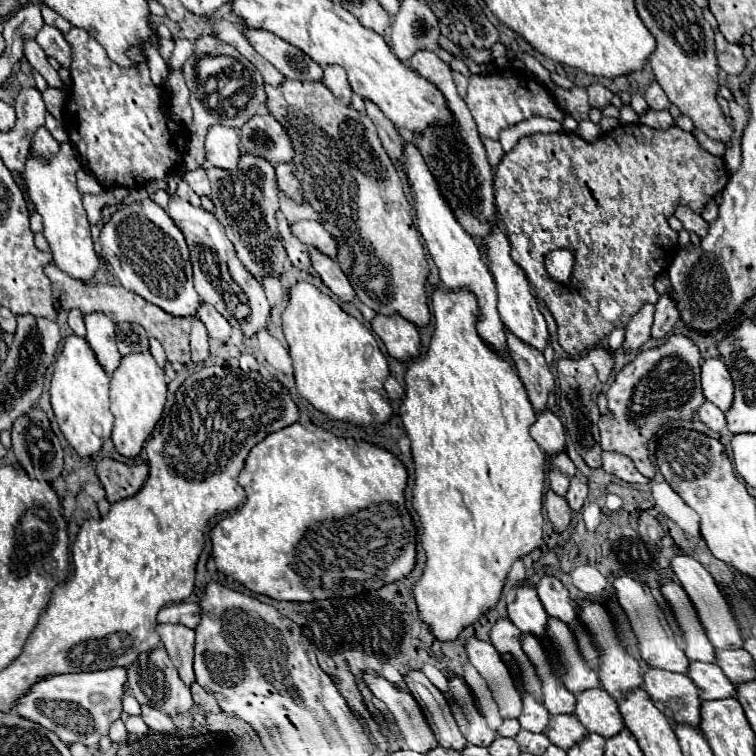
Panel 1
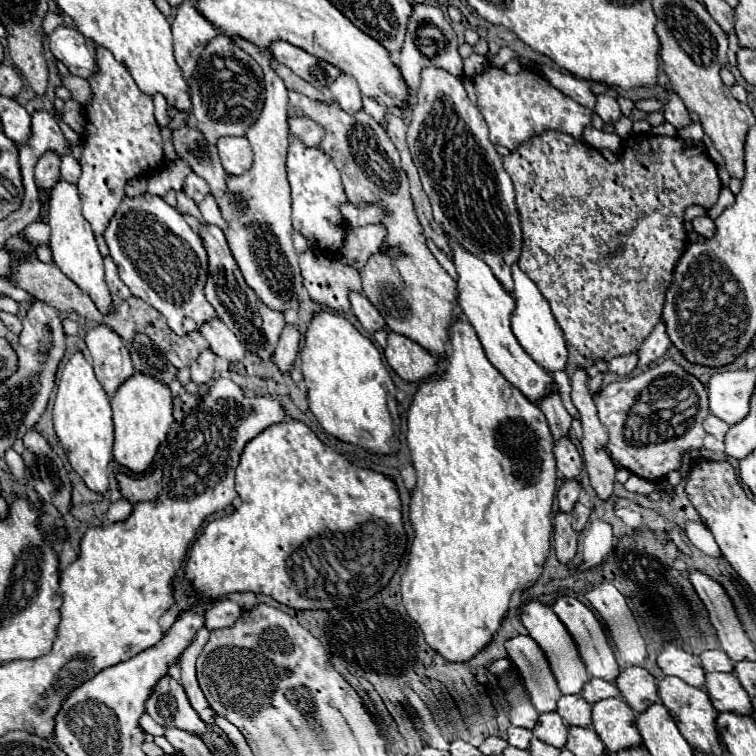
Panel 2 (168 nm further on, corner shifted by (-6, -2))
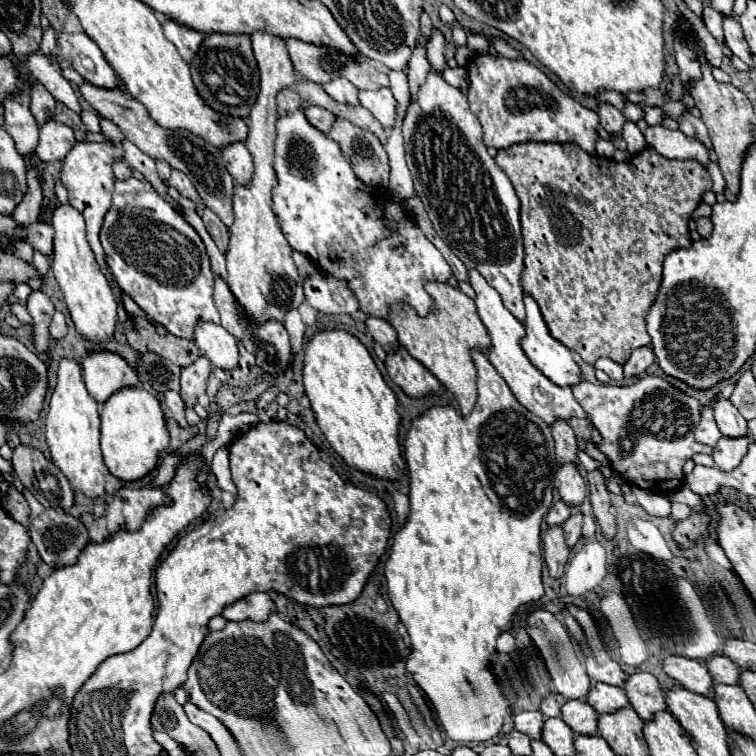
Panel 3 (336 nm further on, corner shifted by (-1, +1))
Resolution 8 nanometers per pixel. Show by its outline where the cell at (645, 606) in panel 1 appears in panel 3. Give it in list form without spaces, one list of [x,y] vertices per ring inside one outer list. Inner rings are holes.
[[[667,656],[663,660],[663,670],[671,678],[675,678],[681,686],[697,694],[709,694],[713,680],[699,660],[691,660],[685,656]]]

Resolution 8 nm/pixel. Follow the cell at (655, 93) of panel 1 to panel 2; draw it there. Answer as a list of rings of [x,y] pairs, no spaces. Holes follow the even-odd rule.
[[[670,95],[670,99],[666,101],[664,105],[664,119],[674,125],[676,129],[684,129],[688,125],[692,125],[692,119],[690,119],[690,113],[686,109],[686,105],[682,103],[682,99],[678,95]]]

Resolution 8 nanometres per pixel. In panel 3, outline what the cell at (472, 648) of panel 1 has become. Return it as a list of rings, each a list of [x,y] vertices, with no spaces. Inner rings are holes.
[[[519,712],[515,714],[513,722],[515,722],[515,730],[527,734],[529,738],[537,738],[537,740],[541,738],[541,726],[545,722],[541,712]]]

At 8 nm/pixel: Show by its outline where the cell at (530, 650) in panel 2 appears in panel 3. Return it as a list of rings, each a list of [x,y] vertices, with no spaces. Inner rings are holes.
[[[543,698],[541,700],[541,712],[545,716],[561,716],[561,706],[565,704],[565,698]]]

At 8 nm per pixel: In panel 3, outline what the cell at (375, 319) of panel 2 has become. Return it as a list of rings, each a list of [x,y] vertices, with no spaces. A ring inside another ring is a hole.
[[[367,316],[365,326],[367,326],[367,332],[373,336],[373,340],[377,344],[381,344],[385,352],[393,352],[393,348],[399,346],[397,334],[395,334],[395,330],[391,328],[391,324],[387,320],[381,320],[377,316]]]

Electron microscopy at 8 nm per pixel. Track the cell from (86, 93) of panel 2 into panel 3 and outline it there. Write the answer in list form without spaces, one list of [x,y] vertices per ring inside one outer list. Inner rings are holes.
[[[83,82],[79,86],[79,90],[81,90],[81,96],[93,106],[93,110],[99,116],[115,122],[121,128],[121,132],[125,134],[125,138],[131,140],[141,152],[145,152],[147,156],[151,156],[155,160],[165,160],[171,168],[187,174],[189,180],[195,184],[199,196],[203,198],[205,206],[211,208],[223,220],[225,226],[233,224],[233,210],[231,210],[233,202],[231,202],[231,198],[233,198],[235,184],[233,184],[233,178],[223,164],[219,148],[211,146],[209,142],[201,140],[199,136],[193,136],[191,132],[161,128],[159,124],[155,124],[155,120],[149,114],[145,114],[145,106],[125,90],[97,88],[95,84],[89,84],[89,82]]]

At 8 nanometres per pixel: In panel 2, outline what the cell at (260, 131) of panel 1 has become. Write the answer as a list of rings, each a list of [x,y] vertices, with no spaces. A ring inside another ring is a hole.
[[[298,117],[290,119],[290,135],[302,139],[308,147],[316,147],[324,139],[324,127],[308,117]]]

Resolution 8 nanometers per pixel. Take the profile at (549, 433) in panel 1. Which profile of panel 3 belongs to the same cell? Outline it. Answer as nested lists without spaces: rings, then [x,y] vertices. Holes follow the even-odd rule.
[[[573,462],[559,466],[557,478],[559,478],[561,500],[565,500],[573,508],[579,506],[583,502],[583,498],[587,496],[587,484],[585,484],[583,476],[579,474],[577,466]]]

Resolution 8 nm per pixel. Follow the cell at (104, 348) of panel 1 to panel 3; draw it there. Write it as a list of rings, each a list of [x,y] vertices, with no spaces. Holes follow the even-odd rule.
[[[91,350],[83,356],[83,380],[87,392],[103,404],[113,392],[125,386],[139,386],[137,372],[115,352],[109,350]]]

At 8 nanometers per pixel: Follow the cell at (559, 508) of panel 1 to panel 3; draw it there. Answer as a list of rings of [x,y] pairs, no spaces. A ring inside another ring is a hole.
[[[551,526],[543,534],[543,558],[549,566],[549,572],[553,578],[561,578],[567,558],[569,558],[569,546],[565,544],[565,532],[561,526]]]

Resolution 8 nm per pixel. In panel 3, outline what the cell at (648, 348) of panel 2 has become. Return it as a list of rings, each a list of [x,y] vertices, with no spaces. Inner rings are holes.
[[[641,346],[641,348],[633,350],[629,360],[623,364],[625,376],[639,376],[639,374],[643,374],[653,362],[655,362],[655,356],[653,356],[651,346]]]

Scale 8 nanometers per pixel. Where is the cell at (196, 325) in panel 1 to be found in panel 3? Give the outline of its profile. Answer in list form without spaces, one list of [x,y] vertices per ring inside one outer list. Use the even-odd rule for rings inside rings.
[[[201,356],[191,366],[181,368],[181,398],[187,406],[193,406],[197,398],[205,392],[211,374],[211,362]]]

